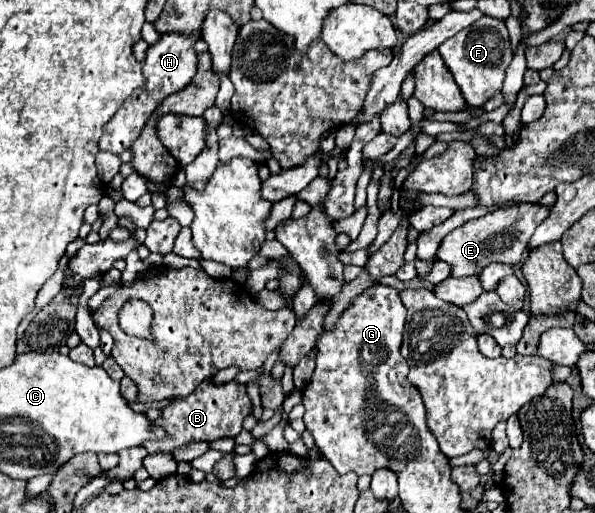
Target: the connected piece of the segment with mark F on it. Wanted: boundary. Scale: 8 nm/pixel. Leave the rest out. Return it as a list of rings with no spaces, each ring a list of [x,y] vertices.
[[[483,16],[475,24],[463,28],[459,34],[443,42],[437,50],[443,56],[445,66],[451,70],[455,82],[459,84],[459,90],[465,102],[471,106],[483,106],[483,102],[489,96],[501,90],[503,80],[505,80],[505,70],[509,62],[513,60],[509,32],[505,28],[505,22],[491,16]]]

